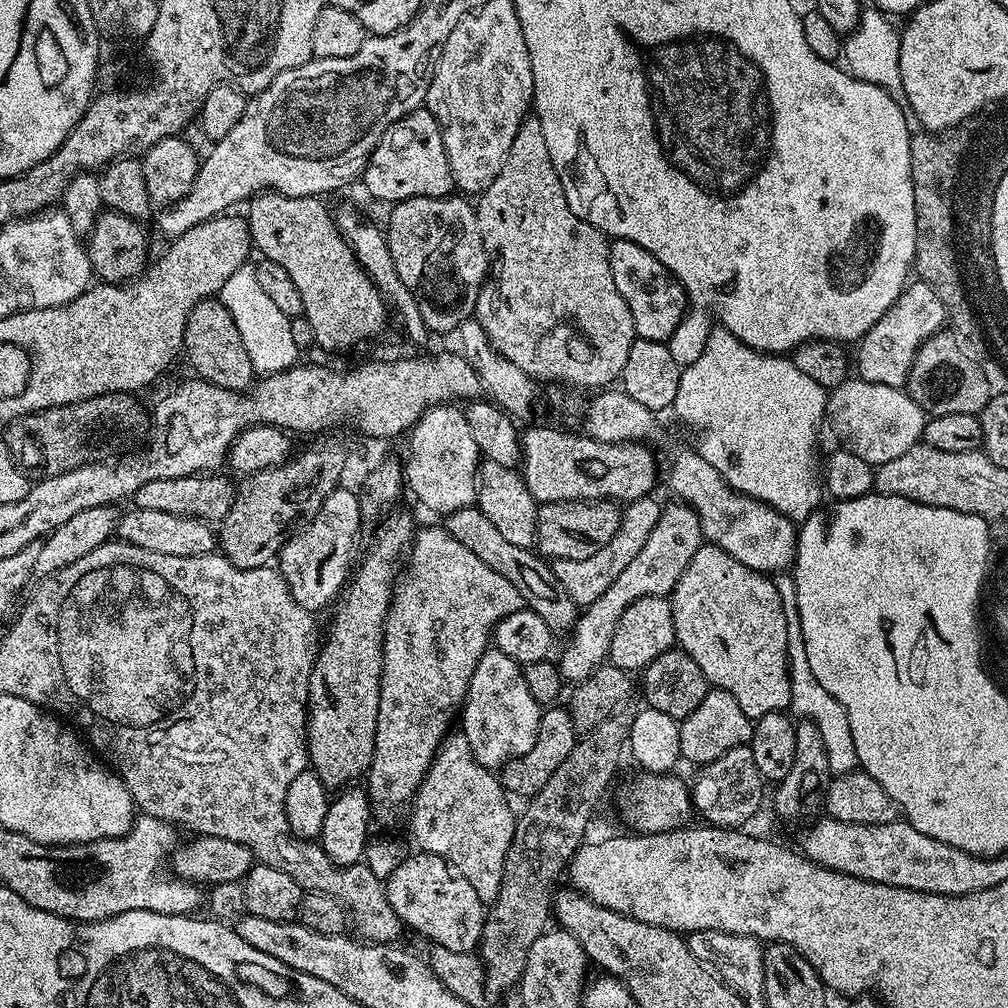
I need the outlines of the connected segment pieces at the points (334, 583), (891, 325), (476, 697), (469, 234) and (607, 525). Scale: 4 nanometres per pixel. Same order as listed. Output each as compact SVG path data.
M347 486L334 489L326 502L322 502L318 514L314 514L314 518L301 532L291 536L280 551L278 570L284 575L294 602L298 602L298 606L307 612L316 614L319 608L326 607L328 603L331 605L332 598L336 594L338 596L349 581L350 569L354 564L352 547L356 544L356 535L360 532L362 521L360 501L361 497L357 493L355 496Z
M917 279L905 285L904 291L891 304L890 310L862 336L858 342L858 352L854 354L854 370L860 379L874 384L899 388L907 383L910 366L916 357L916 350L927 342L933 334L945 327L946 317L942 298L925 280Z
M494 646L489 647L488 651L482 654L482 658L474 670L474 678L470 678L468 697L465 698L462 705L463 712L462 734L468 740L468 745L472 747L472 755L484 768L493 770L503 768L504 763L508 760L526 754L526 750L530 750L530 746L534 746L534 742L538 738L542 706L534 698L534 694L530 694L530 690L526 686L523 667L517 664L514 658L502 654Z
M460 194L439 196L438 198L406 198L391 205L392 213L388 216L386 235L390 246L390 258L394 258L394 270L402 278L402 286L414 294L422 322L426 322L429 333L443 334L454 330L463 320L475 313L480 287L484 285L490 272L490 257L484 248L482 234L478 230L476 210L467 204Z
M559 500L539 505L536 509L535 551L549 561L590 558L590 554L598 554L598 550L614 538L620 525L620 513L621 509L610 506L607 500Z

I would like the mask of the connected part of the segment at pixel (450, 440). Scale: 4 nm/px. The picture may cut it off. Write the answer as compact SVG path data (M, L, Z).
M449 402L446 404L435 404L432 408L427 408L422 413L419 420L412 425L410 431L407 433L406 439L408 439L408 449L404 452L404 460L402 459L402 467L404 470L404 479L406 481L407 491L413 492L416 495L416 500L424 508L429 508L432 512L441 512L441 514L447 514L458 510L459 508L470 508L475 505L476 502L476 481L478 479L478 473L482 463L482 457L480 455L480 447L478 442L474 442L474 434L470 431L470 424L466 422L466 414L464 408L457 406L455 403Z

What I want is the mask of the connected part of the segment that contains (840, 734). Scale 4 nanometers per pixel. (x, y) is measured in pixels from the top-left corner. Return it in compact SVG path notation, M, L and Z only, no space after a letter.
M780 574L775 577L774 583L782 598L782 610L786 614L788 674L792 677L791 711L800 720L809 720L814 722L814 726L818 726L818 734L822 734L822 743L826 746L826 759L830 762L830 770L833 774L857 771L854 734L850 734L850 718L846 718L846 710L842 706L842 702L838 702L838 698L834 698L834 694L829 694L818 683L818 678L814 678L814 674L810 674L810 662L806 662L802 642L802 622L796 605L796 581L792 579L791 575Z

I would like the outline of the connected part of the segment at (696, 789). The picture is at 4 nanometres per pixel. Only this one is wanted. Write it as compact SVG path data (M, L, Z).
M747 744L734 750L726 750L722 758L714 758L714 762L703 765L699 769L696 781L691 781L692 807L700 812L701 821L718 828L739 829L756 811L764 800L766 781L754 763L754 754Z

